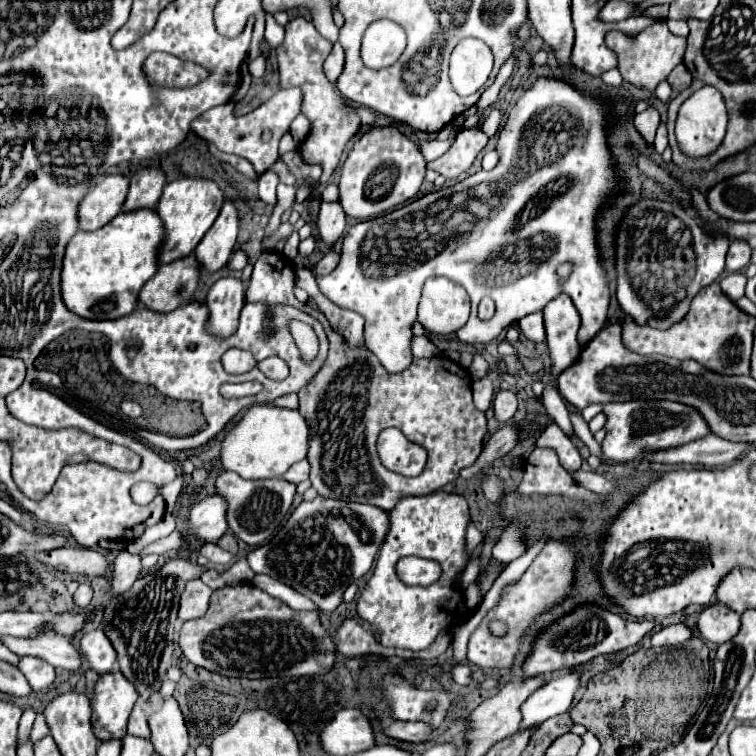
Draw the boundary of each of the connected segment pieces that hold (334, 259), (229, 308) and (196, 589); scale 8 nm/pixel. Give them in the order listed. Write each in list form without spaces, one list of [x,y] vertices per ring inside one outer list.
[[[327,253],[325,257],[321,257],[313,267],[311,267],[311,273],[315,277],[321,277],[321,275],[329,275],[339,263],[339,255],[337,253]]]
[[[235,277],[219,279],[209,289],[205,303],[209,307],[209,329],[215,335],[229,335],[237,327],[239,311],[245,303],[243,283]]]
[[[189,581],[181,595],[178,619],[189,621],[189,619],[197,619],[205,615],[209,609],[211,595],[213,595],[213,589],[207,587],[203,581]]]

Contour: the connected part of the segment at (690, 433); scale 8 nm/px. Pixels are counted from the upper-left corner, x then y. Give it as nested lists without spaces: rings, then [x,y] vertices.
[[[627,401],[627,403],[605,403],[603,413],[607,417],[605,423],[605,439],[601,443],[603,455],[615,463],[629,463],[633,459],[643,461],[649,453],[667,451],[671,447],[681,447],[685,443],[697,441],[703,435],[709,435],[709,423],[705,417],[691,405],[677,401]]]

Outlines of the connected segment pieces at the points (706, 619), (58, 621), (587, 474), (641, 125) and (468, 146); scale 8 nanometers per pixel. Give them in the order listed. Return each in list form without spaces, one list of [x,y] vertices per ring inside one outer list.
[[[715,603],[715,605],[709,605],[699,615],[697,627],[699,627],[699,633],[703,639],[707,639],[715,645],[721,645],[721,643],[731,641],[739,633],[741,615],[737,615],[733,609],[721,605],[721,603]]]
[[[63,613],[63,615],[57,615],[53,619],[53,629],[63,635],[63,637],[73,637],[77,631],[81,631],[83,623],[89,619],[89,615],[69,615],[69,613]]]
[[[577,471],[577,473],[573,473],[573,479],[575,479],[575,483],[579,483],[581,487],[585,487],[585,489],[589,489],[589,491],[595,491],[595,493],[599,493],[599,495],[611,495],[613,491],[615,491],[615,487],[613,487],[613,483],[609,481],[609,479],[605,479],[603,475],[599,475],[599,473],[593,473],[593,471]]]
[[[649,105],[643,113],[637,113],[635,115],[635,127],[637,131],[649,141],[653,143],[653,137],[655,137],[655,131],[657,131],[657,125],[659,125],[661,117],[659,117],[659,111],[655,105]]]
[[[481,127],[463,129],[453,141],[453,145],[449,147],[449,151],[439,159],[427,163],[427,169],[437,171],[445,179],[457,179],[473,165],[473,161],[485,149],[487,143],[489,143],[489,137],[481,131]]]

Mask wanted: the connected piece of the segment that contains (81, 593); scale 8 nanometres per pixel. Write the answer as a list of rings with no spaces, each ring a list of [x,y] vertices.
[[[81,583],[81,585],[77,587],[77,591],[73,593],[73,601],[75,601],[75,605],[77,605],[79,609],[85,609],[85,607],[89,605],[91,597],[93,597],[93,589],[91,589],[87,583]]]

